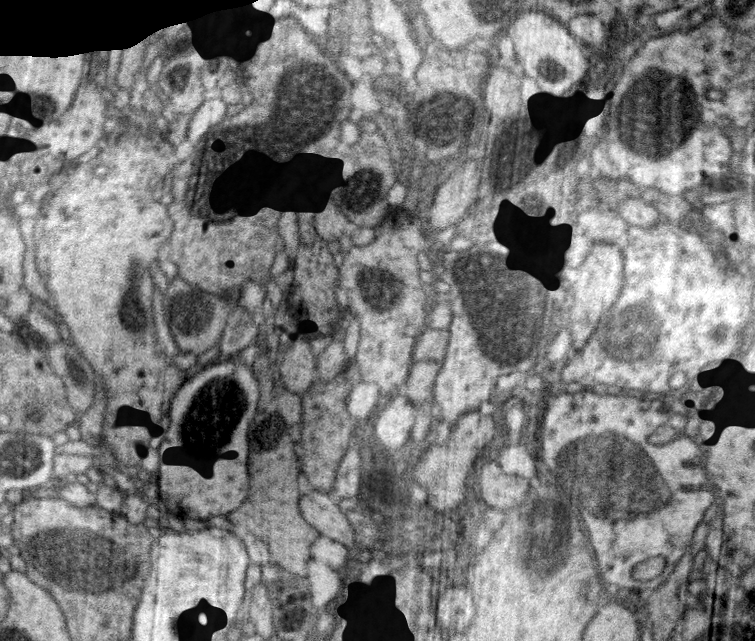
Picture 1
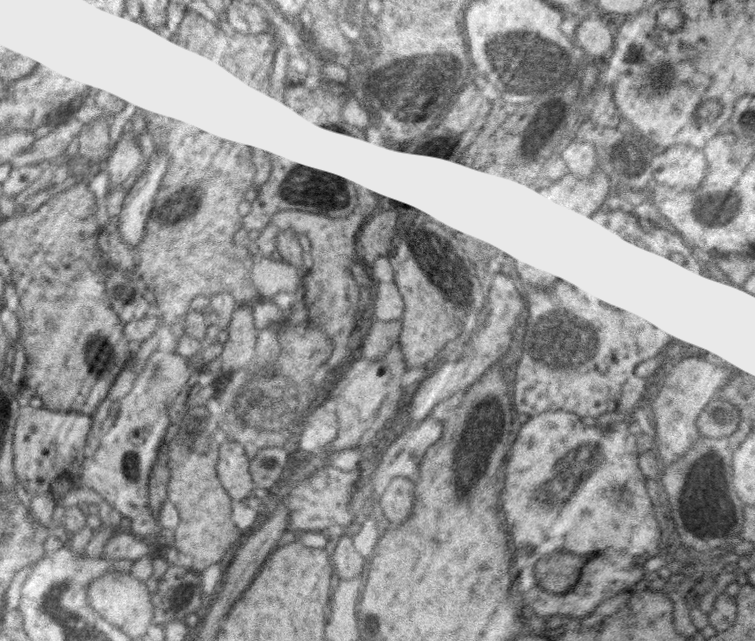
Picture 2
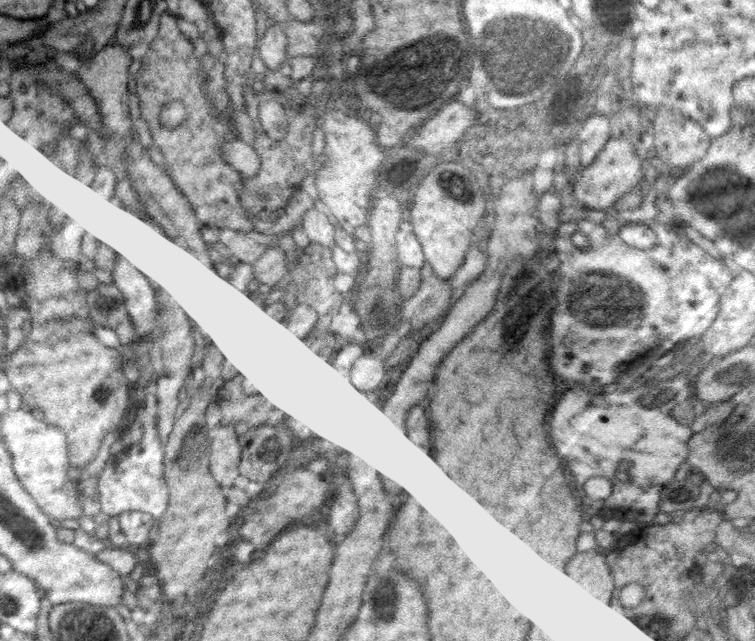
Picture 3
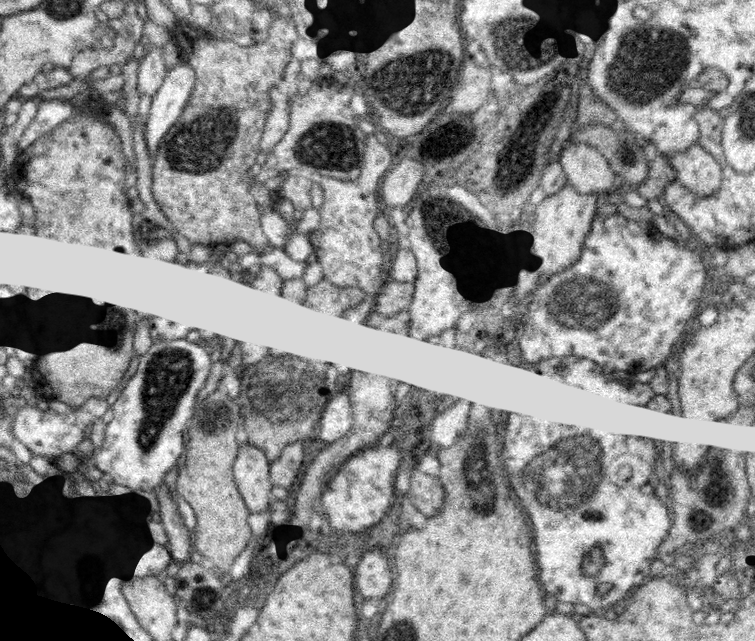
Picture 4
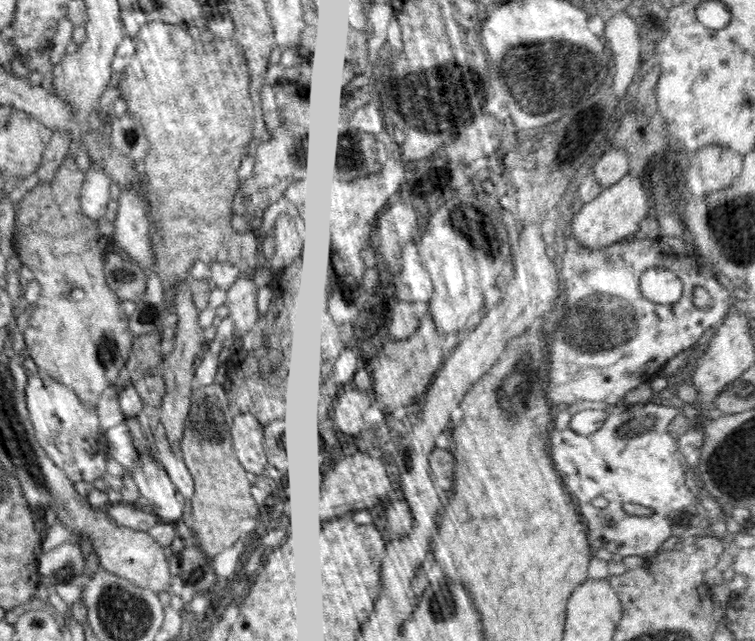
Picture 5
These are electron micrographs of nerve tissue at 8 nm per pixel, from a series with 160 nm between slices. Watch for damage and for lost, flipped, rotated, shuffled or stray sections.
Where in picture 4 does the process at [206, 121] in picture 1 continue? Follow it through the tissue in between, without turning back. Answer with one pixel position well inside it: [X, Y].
[167, 107]

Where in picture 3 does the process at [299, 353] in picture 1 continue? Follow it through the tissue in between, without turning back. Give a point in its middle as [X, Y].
[269, 269]

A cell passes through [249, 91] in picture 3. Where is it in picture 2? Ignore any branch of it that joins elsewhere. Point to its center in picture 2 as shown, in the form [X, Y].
[306, 180]

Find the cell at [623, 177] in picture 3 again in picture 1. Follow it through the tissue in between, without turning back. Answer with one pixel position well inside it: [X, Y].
[596, 288]

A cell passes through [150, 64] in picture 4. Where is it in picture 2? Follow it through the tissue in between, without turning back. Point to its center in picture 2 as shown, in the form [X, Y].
[124, 158]

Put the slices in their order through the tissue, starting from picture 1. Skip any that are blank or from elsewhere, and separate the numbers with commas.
1, 4, 2, 5, 3

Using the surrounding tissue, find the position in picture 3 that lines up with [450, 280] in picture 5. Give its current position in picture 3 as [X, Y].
[438, 250]

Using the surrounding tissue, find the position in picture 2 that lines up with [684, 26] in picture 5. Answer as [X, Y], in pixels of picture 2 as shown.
[648, 31]

